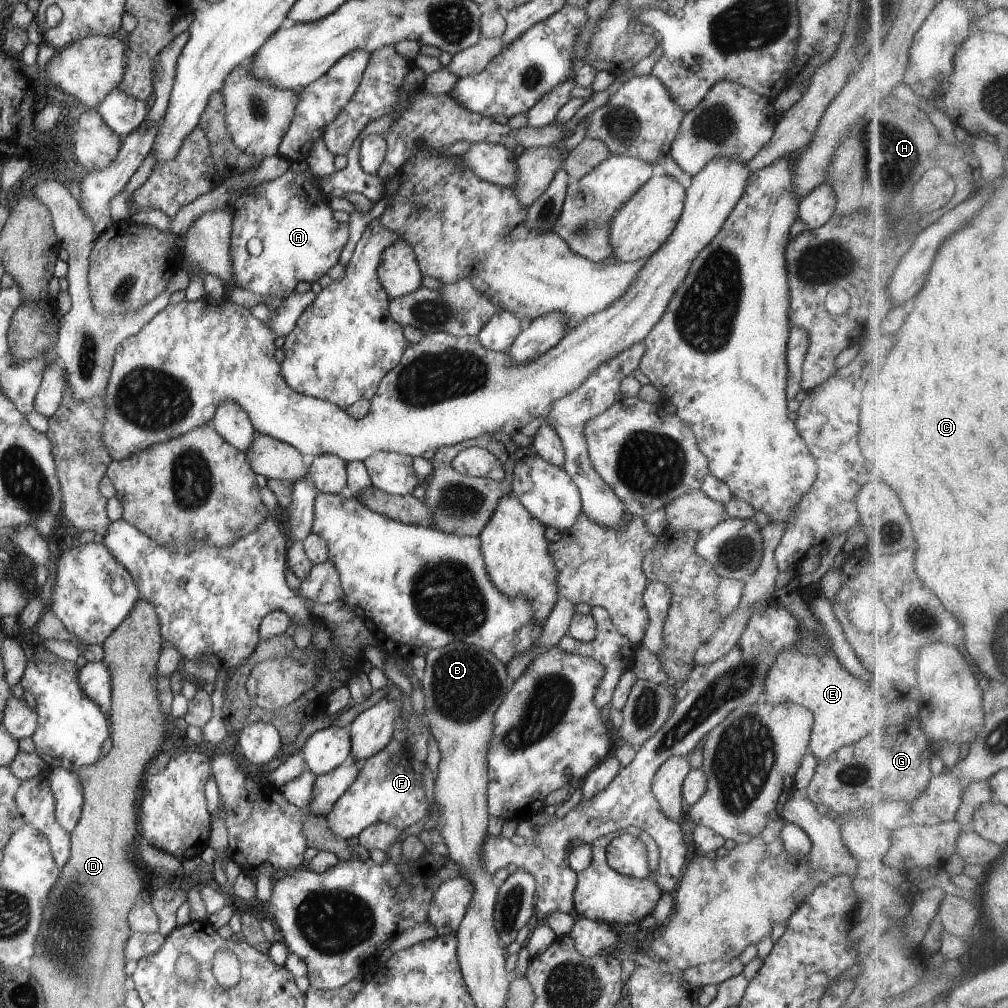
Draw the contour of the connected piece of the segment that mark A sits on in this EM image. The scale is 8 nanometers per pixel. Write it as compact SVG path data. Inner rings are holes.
M307 169L300 173L289 170L272 182L266 181L251 187L232 204L231 255L236 287L260 294L265 301L270 296L279 296L284 300L295 292L298 282L312 284L324 274L333 271L333 266L339 263L342 248L348 242L349 226L348 223L340 224L333 217L333 210L324 202L320 202L320 196L324 194L313 183ZM250 240L262 242L260 254L250 254L248 250Z

